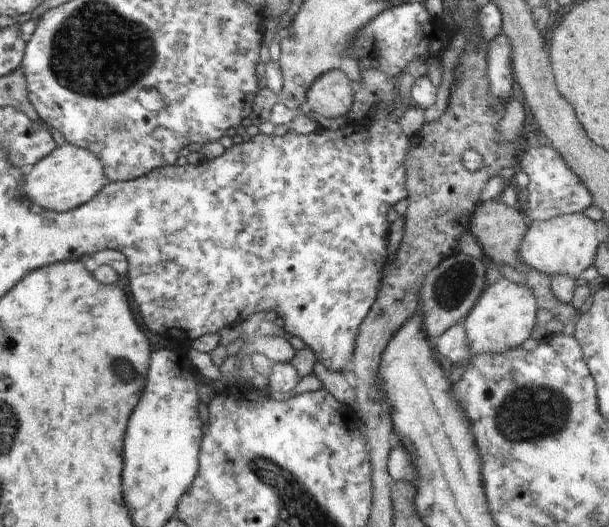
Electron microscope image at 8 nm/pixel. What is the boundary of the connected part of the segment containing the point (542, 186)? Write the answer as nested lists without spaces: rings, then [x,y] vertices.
[[[529,146],[519,154],[517,163],[521,171],[529,177],[525,188],[528,196],[527,207],[523,208],[523,212],[531,221],[546,221],[557,215],[583,213],[593,204],[591,193],[585,188],[582,180],[578,180],[578,176],[571,172],[563,157],[553,147]]]

